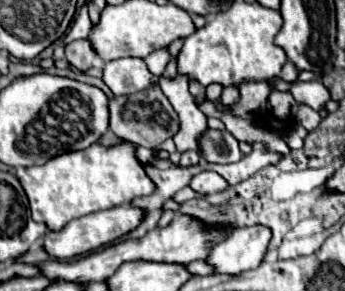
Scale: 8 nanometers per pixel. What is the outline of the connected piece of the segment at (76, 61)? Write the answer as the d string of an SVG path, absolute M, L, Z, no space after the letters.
M78 39L78 41L72 41L66 45L66 59L72 67L86 73L94 63L96 53L94 53L94 47L90 45L88 39Z

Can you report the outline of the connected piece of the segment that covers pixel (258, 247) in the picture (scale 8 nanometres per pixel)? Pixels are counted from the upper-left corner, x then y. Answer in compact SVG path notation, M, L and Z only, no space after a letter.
M254 225L234 229L226 237L226 241L214 245L210 257L206 257L206 263L212 265L214 273L238 275L262 263L268 241L270 241L270 229L266 227Z

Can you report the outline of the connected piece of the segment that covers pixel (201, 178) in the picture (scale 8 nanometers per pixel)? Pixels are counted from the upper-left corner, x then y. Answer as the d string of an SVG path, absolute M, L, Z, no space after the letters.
M202 171L198 173L192 181L190 181L190 187L200 193L200 195L210 195L210 193L220 193L228 187L228 183L214 171Z

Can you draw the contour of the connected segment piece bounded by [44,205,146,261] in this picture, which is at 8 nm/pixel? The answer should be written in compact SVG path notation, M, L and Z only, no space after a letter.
M120 205L120 207L114 207L114 209L96 211L96 213L90 213L86 217L80 217L80 219L70 221L58 233L48 231L46 237L44 237L44 247L50 253L50 257L60 259L60 261L66 261L66 259L72 259L76 255L90 253L90 251L106 245L106 243L112 243L112 241L124 237L126 233L134 231L142 223L142 217L146 217L146 211L144 209L138 209L134 205Z

